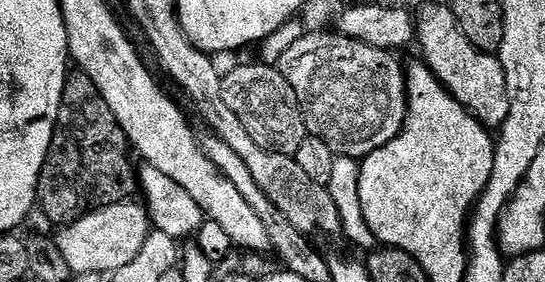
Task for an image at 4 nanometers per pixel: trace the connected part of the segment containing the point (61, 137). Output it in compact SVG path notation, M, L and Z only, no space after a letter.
M79 69L74 70L65 80L65 92L57 122L60 126L53 135L49 156L45 158L41 175L37 179L39 211L41 207L42 213L47 218L54 219L57 225L61 225L66 221L82 219L96 208L132 200L138 194L139 171L136 166L133 168L133 163L129 160L129 155L131 156L129 138L115 121L111 105L107 105L99 89L95 89L95 81L91 81L91 77L87 77Z

